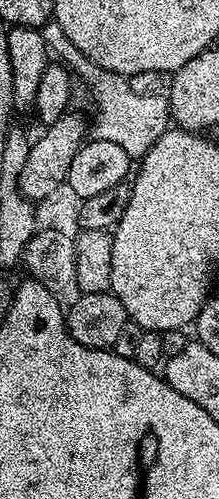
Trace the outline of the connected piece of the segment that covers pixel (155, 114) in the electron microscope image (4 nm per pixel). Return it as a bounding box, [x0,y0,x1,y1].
[41,18,173,158]

